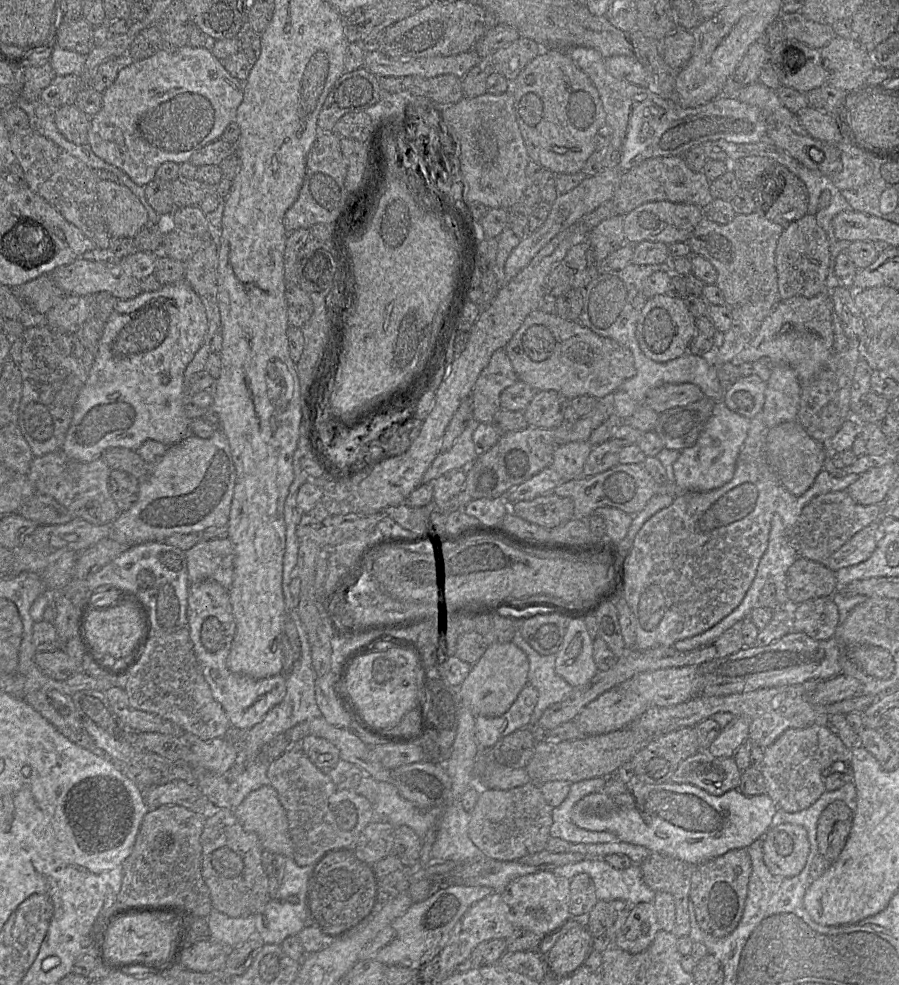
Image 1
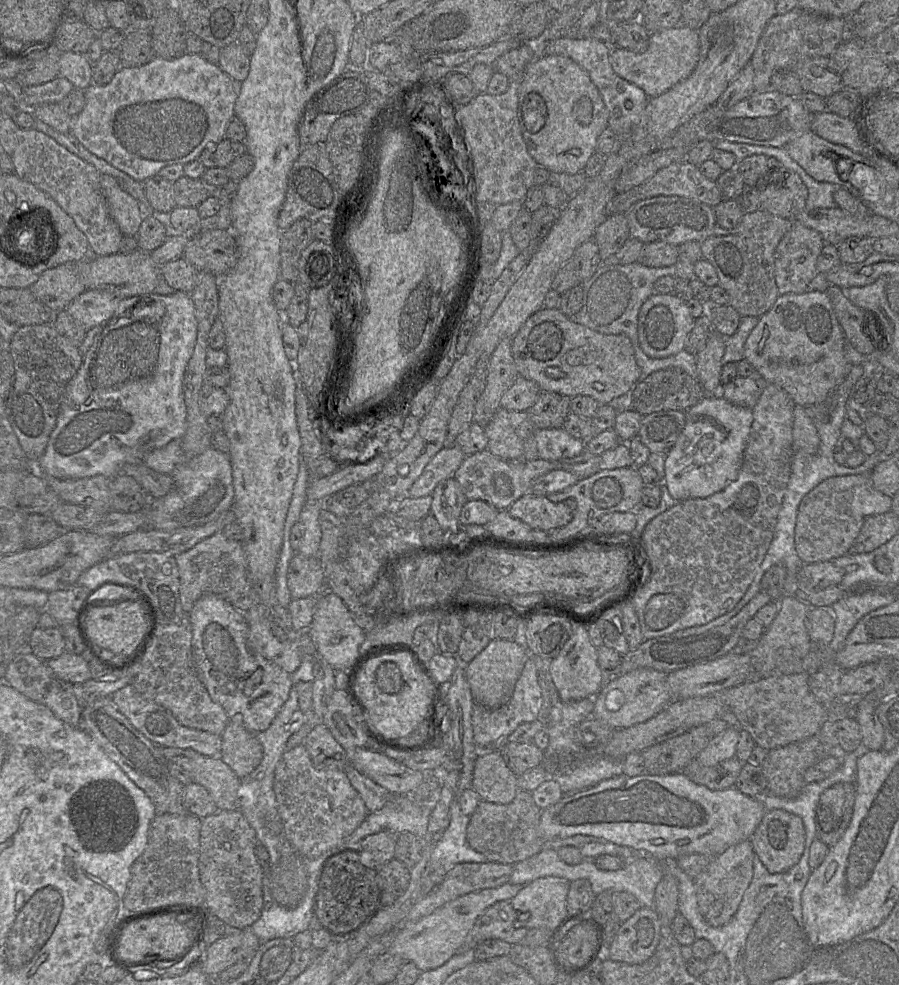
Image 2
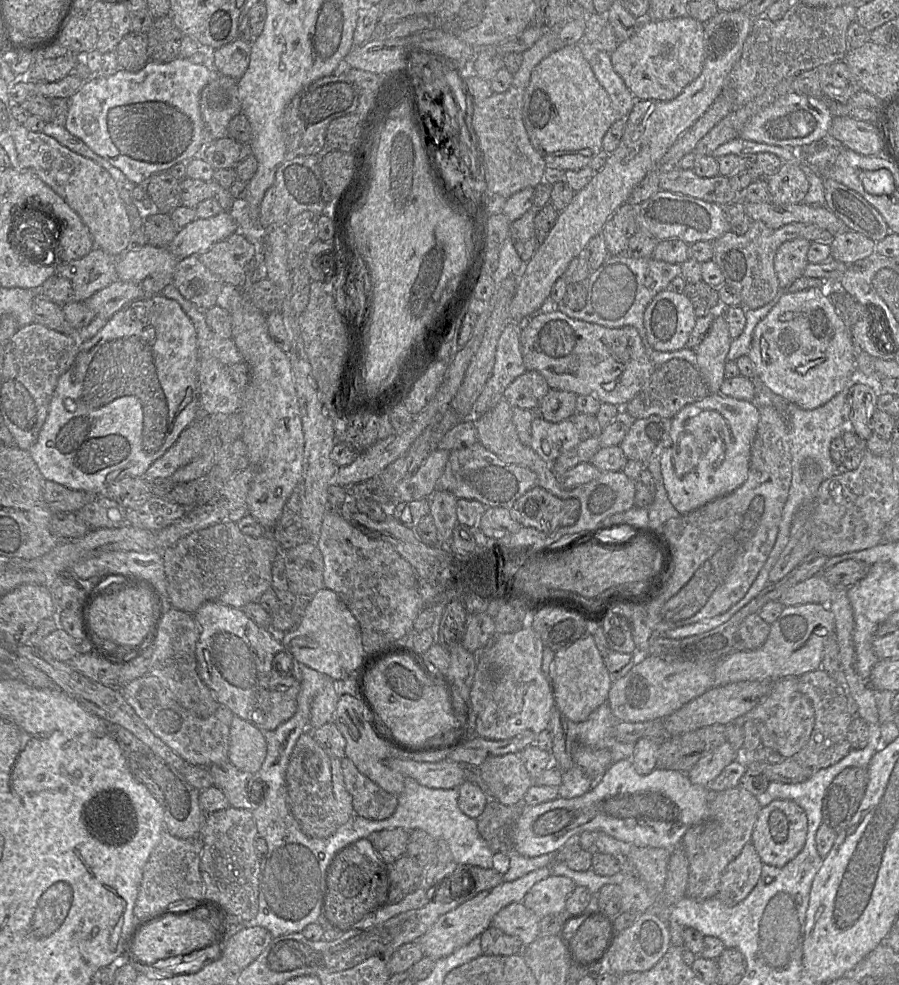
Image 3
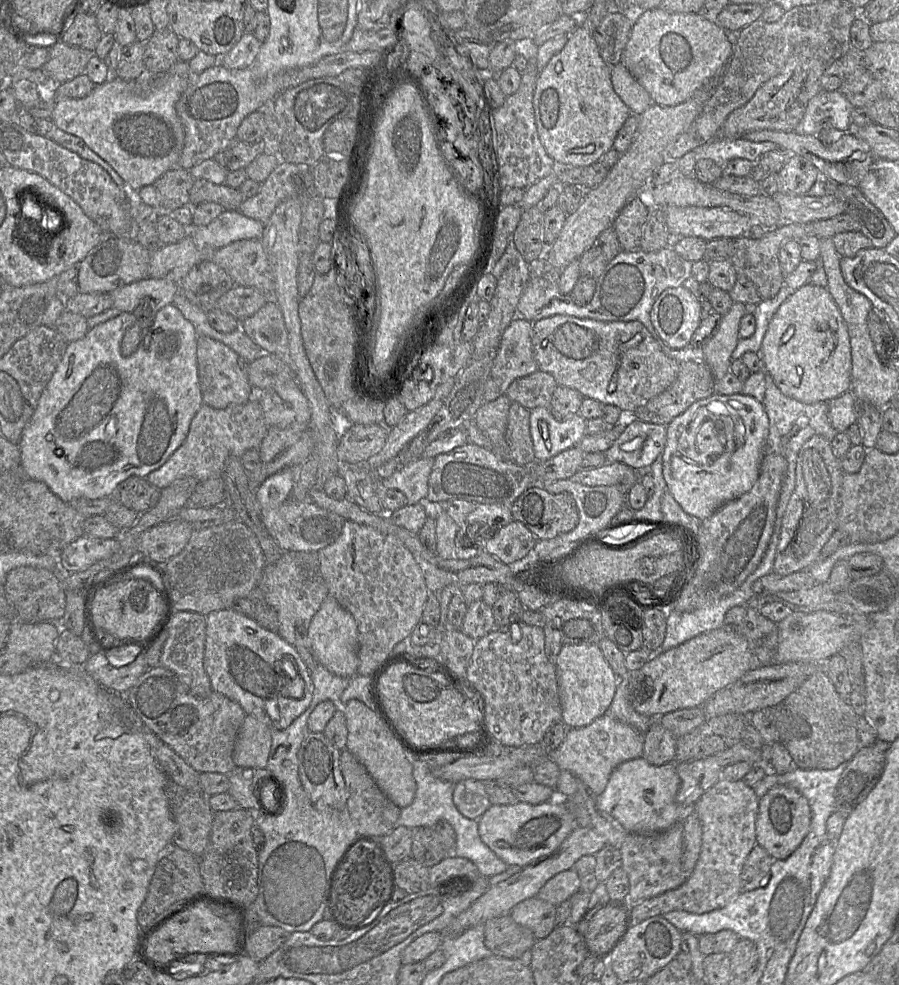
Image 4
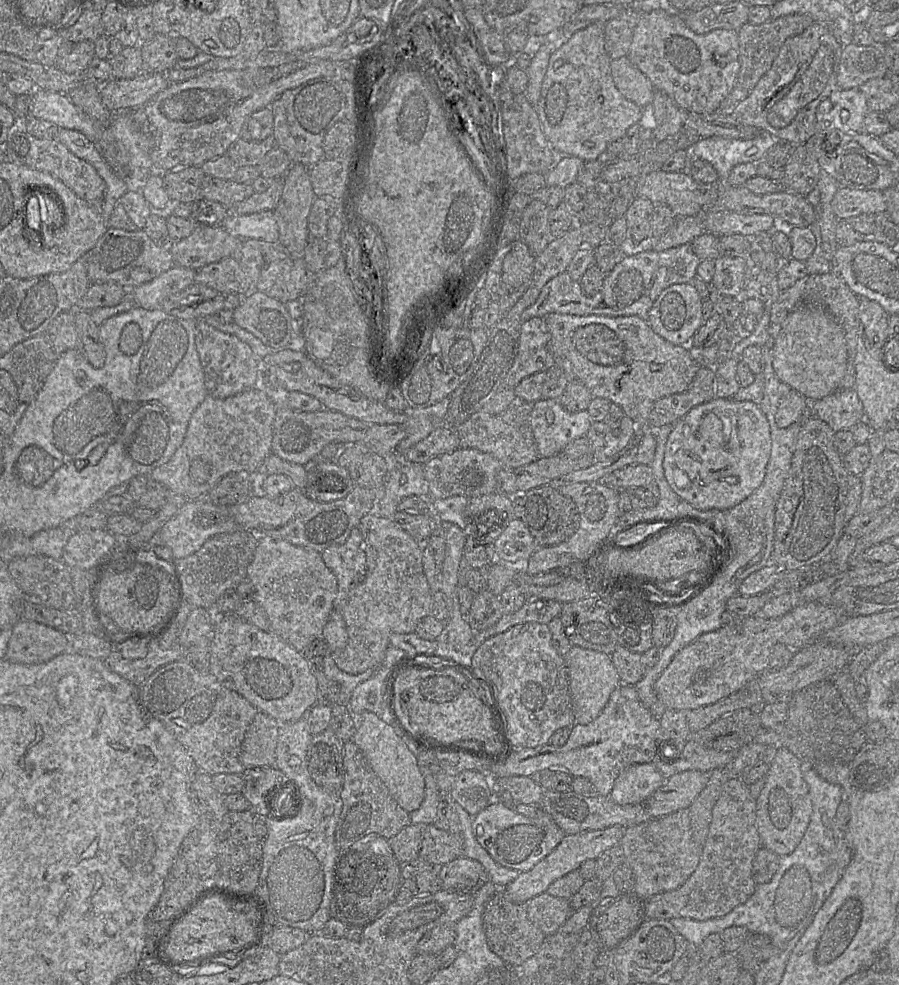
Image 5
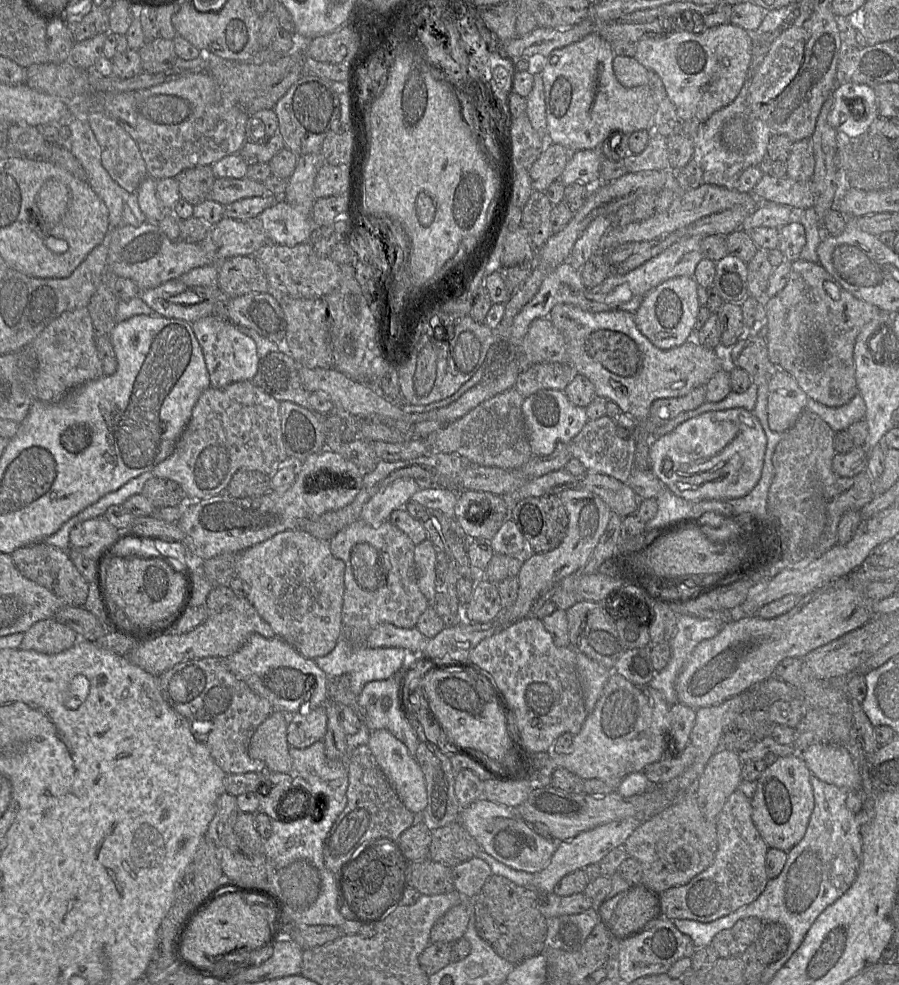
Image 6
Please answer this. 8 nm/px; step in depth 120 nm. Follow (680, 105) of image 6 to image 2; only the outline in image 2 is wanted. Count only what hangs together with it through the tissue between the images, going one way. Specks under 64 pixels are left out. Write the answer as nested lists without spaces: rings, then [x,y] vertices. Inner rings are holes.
[[[679,24],[651,33],[648,48],[642,53],[612,46],[610,64],[618,76],[642,89],[649,98],[653,98],[687,78],[698,63],[699,53],[698,31]]]

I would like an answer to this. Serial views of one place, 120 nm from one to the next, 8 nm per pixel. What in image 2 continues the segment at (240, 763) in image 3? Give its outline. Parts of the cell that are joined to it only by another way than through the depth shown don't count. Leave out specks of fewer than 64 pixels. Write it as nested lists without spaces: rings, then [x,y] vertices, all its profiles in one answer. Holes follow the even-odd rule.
[[[229,719],[221,735],[221,759],[240,779],[250,774],[263,758],[263,747],[256,734]]]

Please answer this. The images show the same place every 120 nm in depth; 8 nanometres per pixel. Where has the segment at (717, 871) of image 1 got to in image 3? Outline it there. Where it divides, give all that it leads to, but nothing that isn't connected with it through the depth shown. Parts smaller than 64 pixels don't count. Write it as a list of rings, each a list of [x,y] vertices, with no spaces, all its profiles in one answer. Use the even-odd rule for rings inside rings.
[[[752,842],[726,867],[716,897],[728,906],[744,900],[758,883],[763,862]]]

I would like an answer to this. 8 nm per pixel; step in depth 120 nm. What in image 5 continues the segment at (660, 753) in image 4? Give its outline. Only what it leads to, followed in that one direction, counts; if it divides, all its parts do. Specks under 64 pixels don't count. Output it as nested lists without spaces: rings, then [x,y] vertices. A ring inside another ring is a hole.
[[[666,710],[660,718],[660,727],[657,731],[657,747],[659,743],[673,743],[674,754],[677,760],[691,734],[687,725],[687,711]]]

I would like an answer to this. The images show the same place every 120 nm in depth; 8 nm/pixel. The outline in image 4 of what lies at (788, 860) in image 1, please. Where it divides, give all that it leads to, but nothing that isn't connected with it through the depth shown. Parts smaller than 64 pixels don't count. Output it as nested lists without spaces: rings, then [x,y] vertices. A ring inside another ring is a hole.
[[[775,785],[759,799],[756,843],[775,860],[785,860],[800,846],[809,832],[810,824],[811,809],[808,800],[794,788]]]

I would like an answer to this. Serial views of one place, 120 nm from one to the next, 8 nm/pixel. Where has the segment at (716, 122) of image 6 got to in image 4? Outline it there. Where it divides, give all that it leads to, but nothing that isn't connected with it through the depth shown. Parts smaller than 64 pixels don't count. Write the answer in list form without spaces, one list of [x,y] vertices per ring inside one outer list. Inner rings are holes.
[[[714,138],[693,151],[696,152],[697,159],[711,159],[723,169],[732,159],[741,158],[756,162],[759,156],[777,148],[775,143],[768,141],[752,142],[745,138]]]

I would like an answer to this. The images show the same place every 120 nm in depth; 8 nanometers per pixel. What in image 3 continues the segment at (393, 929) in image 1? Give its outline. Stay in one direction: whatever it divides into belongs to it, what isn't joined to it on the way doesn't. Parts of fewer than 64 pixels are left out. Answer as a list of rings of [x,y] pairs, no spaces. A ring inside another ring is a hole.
[[[543,867],[516,880],[504,881],[493,888],[478,893],[455,909],[441,915],[427,932],[417,940],[424,956],[436,961],[452,954],[475,937],[481,936],[491,926],[491,921],[496,913],[513,902],[522,902],[531,887],[540,880],[547,878],[550,874],[550,868]]]

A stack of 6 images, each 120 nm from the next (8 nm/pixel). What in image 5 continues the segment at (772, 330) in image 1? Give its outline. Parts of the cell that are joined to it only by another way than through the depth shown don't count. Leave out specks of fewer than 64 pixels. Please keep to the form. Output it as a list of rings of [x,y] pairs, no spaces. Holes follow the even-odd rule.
[[[800,305],[788,314],[770,342],[773,369],[779,380],[809,401],[838,391],[848,364],[845,334],[840,324],[821,306]]]

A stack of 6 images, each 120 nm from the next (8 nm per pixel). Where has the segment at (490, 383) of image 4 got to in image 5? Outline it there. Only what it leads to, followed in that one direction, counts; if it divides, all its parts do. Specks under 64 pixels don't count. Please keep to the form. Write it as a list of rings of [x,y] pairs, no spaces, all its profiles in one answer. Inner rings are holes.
[[[533,317],[521,323],[517,355],[501,389],[513,389],[522,379],[554,366],[548,341],[543,318]]]

